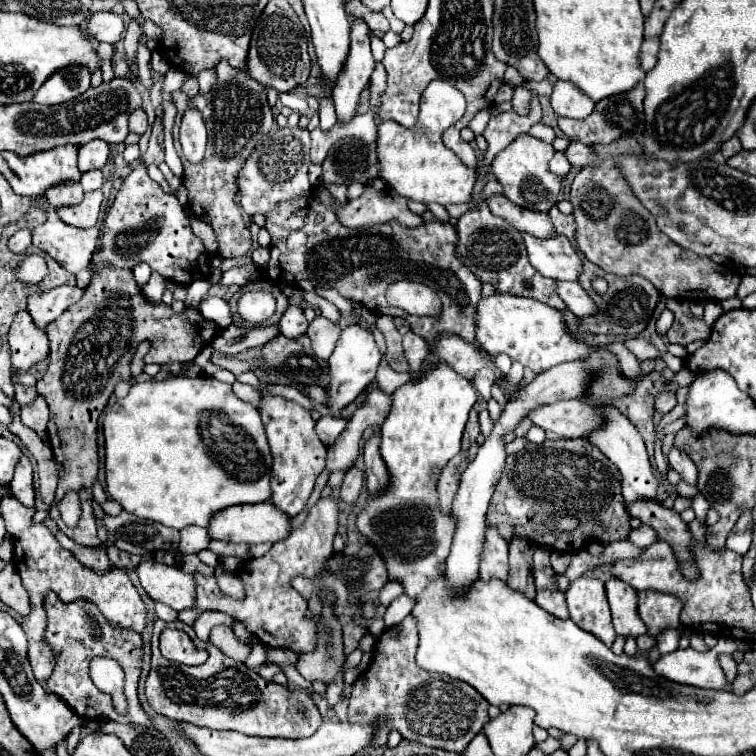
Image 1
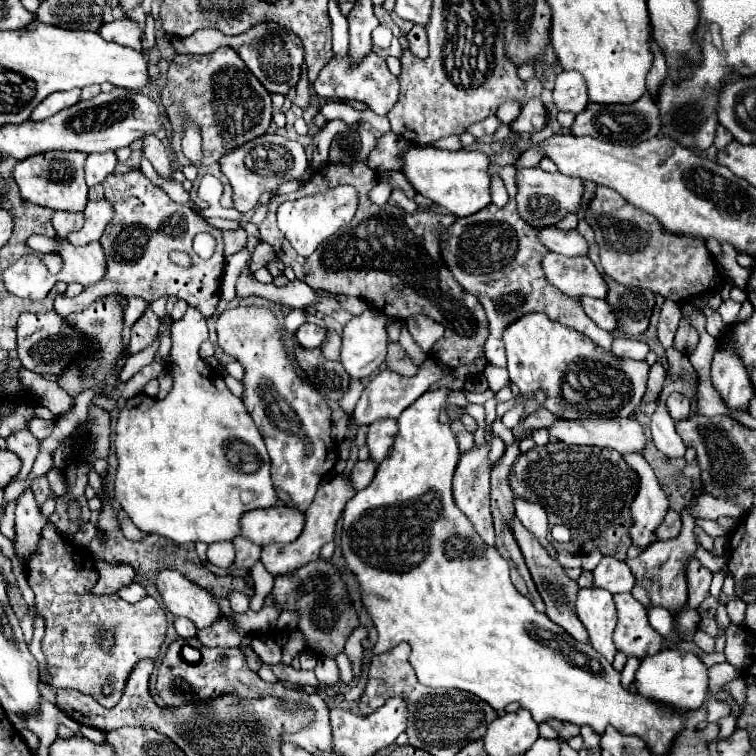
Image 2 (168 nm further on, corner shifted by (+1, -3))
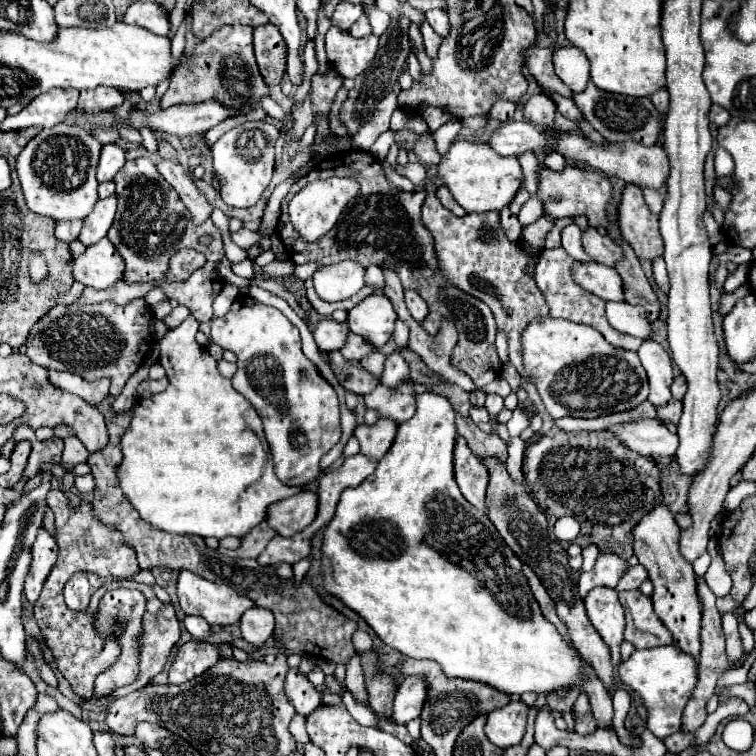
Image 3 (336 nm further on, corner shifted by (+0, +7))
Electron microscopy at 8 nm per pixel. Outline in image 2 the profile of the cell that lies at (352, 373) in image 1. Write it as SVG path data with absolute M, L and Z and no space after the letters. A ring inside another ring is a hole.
M367 308L363 314L353 316L343 328L343 348L341 348L341 364L347 374L353 378L365 378L375 372L387 354L387 316L375 312L375 308Z

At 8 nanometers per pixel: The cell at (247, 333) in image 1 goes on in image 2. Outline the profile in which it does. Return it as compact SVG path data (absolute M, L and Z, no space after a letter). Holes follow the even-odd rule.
M291 310L291 312L287 314L283 326L285 326L287 332L295 332L295 330L297 330L301 324L305 324L305 322L307 322L307 312L305 312L305 310Z

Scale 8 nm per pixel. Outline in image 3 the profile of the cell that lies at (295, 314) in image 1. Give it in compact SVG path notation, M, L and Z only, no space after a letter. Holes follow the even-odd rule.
M330 318L330 320L320 320L318 324L314 324L312 334L314 334L318 348L324 352L330 352L330 350L342 348L342 342L346 340L348 328Z

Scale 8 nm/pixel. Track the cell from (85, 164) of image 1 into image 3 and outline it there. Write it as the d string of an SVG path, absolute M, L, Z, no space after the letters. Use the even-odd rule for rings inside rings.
M106 144L102 146L100 152L100 162L98 162L98 170L96 170L96 180L98 182L106 182L112 180L114 174L124 166L126 158L124 158L124 148L118 144Z

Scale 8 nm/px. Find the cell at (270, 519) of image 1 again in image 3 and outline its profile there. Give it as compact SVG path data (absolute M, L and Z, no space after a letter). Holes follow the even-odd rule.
M302 490L286 500L280 500L268 506L266 522L280 536L294 536L314 520L316 510L318 510L316 494Z

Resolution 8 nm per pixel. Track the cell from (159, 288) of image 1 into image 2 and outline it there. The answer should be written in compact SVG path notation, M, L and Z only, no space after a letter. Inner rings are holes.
M147 308L143 318L131 330L129 352L135 354L135 352L151 346L155 342L155 338L157 338L157 332L159 332L159 318L153 314L151 308Z

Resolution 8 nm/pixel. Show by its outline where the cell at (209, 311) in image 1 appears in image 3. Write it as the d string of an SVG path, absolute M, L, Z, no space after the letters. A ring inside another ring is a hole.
M238 296L226 316L212 320L212 342L238 356L238 372L232 378L232 386L256 408L264 422L276 476L288 486L314 482L322 474L320 458L340 440L340 402L336 390L318 374L316 364L302 354L298 328L278 308L256 302L250 296Z

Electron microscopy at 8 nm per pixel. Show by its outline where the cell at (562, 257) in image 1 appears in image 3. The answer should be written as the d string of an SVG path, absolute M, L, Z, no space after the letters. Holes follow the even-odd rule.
M574 262L572 264L572 278L584 290L596 294L602 300L622 300L622 280L618 272L610 266L600 262Z

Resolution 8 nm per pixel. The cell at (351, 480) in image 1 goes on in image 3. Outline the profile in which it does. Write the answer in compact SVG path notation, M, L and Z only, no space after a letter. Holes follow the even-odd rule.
M378 420L372 426L358 426L354 436L360 442L360 454L368 456L370 460L380 460L394 442L396 436L396 422L382 422Z

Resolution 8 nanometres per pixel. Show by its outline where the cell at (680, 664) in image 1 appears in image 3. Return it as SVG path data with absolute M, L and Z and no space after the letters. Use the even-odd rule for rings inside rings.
M656 646L648 650L634 650L634 654L620 664L620 680L636 690L648 710L648 728L656 738L666 738L680 730L680 718L686 702L696 690L698 684L698 666L696 658L680 650L678 646Z

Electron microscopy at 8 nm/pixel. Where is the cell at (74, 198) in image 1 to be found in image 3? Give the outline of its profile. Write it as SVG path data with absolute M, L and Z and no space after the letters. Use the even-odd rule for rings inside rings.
M60 220L56 222L56 238L62 242L72 242L78 238L82 220Z

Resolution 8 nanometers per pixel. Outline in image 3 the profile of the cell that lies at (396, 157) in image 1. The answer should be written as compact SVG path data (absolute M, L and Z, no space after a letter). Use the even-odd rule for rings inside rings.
M456 140L438 164L438 180L452 192L454 200L466 212L502 210L520 188L522 168L518 158L498 156L488 142Z

